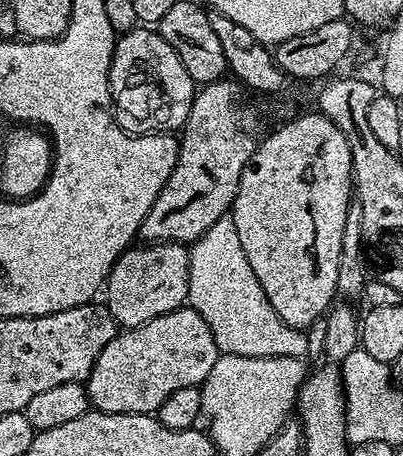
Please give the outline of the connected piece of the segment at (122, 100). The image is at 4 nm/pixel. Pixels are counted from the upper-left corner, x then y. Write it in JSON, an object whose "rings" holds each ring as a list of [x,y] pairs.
{"rings":[[[137,25],[132,31],[122,32],[116,38],[115,52],[111,58],[111,105],[115,122],[125,131],[133,135],[149,135],[152,133],[175,133],[189,117],[189,109],[195,100],[197,84],[189,77],[185,65],[181,65],[181,57],[173,53],[173,45],[160,37],[158,30],[147,25]]]}

